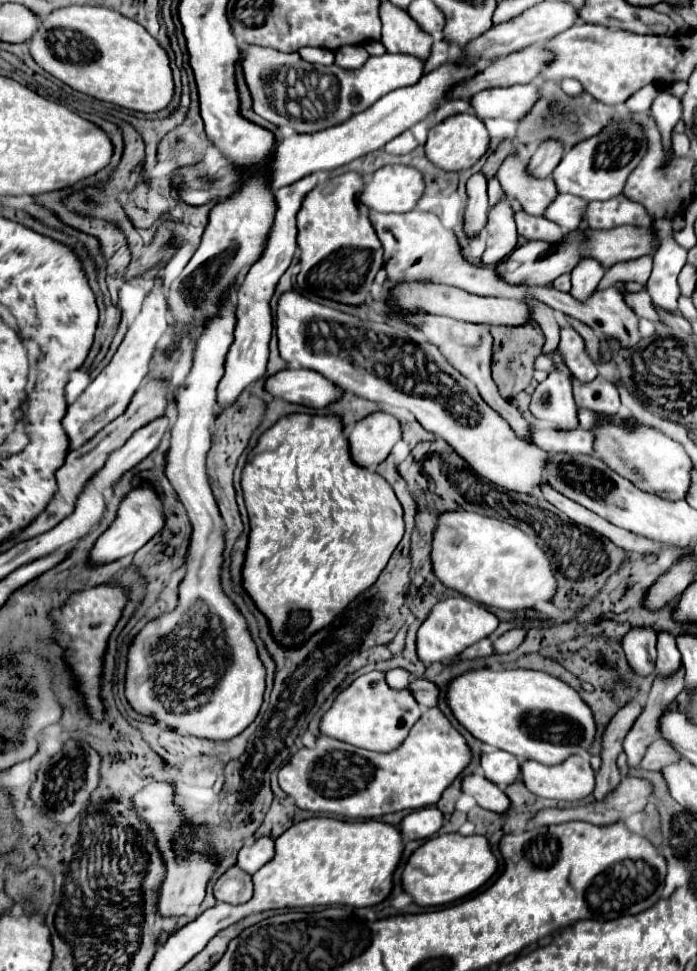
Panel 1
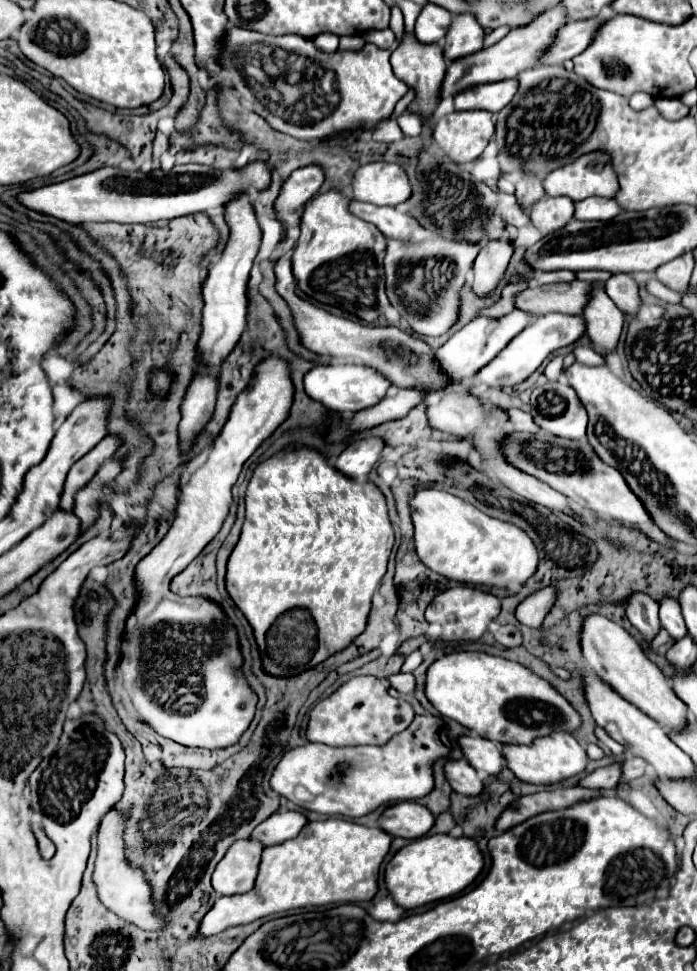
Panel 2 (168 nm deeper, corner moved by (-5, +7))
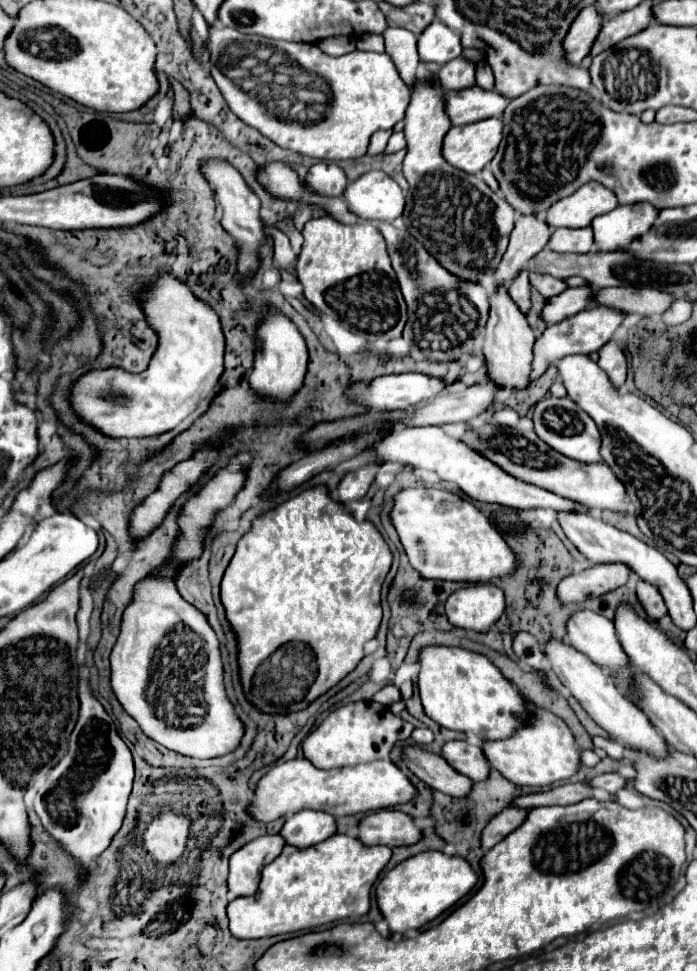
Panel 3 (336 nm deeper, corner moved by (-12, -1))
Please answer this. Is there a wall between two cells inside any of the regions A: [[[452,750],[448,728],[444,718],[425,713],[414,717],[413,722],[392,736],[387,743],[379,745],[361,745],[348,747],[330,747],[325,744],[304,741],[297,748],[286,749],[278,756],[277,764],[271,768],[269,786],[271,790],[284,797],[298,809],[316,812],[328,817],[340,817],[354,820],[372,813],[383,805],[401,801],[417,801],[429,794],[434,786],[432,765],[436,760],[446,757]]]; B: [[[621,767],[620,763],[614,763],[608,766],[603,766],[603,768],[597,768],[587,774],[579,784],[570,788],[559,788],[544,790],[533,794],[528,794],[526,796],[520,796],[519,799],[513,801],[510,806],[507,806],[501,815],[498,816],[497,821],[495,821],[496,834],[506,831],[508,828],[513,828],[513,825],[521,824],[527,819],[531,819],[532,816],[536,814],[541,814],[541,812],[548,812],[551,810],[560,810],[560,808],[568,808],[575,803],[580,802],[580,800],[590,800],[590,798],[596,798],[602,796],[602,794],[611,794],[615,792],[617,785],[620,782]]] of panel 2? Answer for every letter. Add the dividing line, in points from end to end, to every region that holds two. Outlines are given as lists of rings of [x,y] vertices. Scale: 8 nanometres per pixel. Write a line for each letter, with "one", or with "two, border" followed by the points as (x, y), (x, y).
A: one
B: two, border (576, 786), (600, 790), (603, 793)

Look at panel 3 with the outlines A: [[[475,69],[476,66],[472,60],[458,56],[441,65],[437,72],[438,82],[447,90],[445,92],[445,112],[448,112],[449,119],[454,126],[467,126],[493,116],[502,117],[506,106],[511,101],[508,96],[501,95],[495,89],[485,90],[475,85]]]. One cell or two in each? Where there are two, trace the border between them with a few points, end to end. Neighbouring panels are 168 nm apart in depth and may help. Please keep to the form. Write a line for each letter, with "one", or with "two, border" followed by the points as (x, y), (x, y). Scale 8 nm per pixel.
A: two, border (475, 85), (461, 88), (447, 91)

